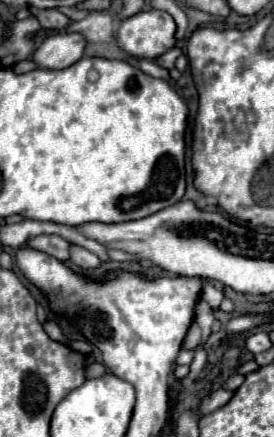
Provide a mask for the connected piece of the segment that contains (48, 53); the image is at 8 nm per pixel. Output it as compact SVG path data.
M51 34L33 52L33 62L43 70L61 70L75 64L85 50L85 38L81 34Z

